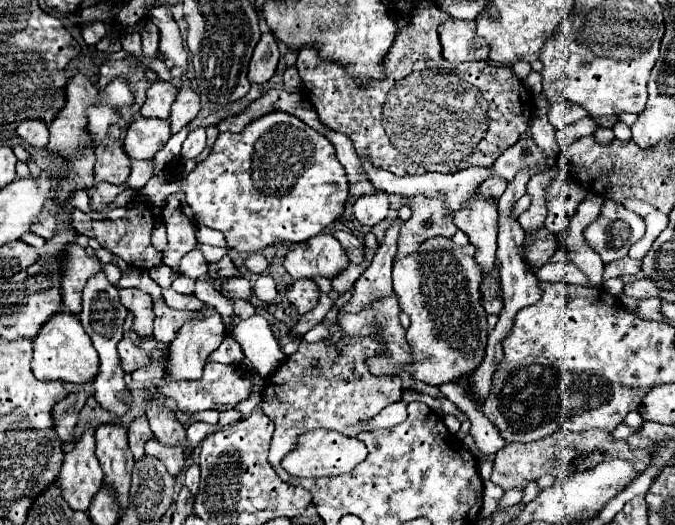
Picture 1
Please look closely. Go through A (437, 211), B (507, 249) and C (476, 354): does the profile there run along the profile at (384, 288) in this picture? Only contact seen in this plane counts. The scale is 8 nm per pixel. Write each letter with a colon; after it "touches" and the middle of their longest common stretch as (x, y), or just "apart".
A: touches (396, 242)
B: apart
C: touches (391, 278)

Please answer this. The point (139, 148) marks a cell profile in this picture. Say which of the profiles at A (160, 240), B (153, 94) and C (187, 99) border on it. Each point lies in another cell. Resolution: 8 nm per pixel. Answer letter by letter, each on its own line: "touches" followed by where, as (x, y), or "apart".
A: apart
B: touches (154, 117)
C: touches (169, 126)

